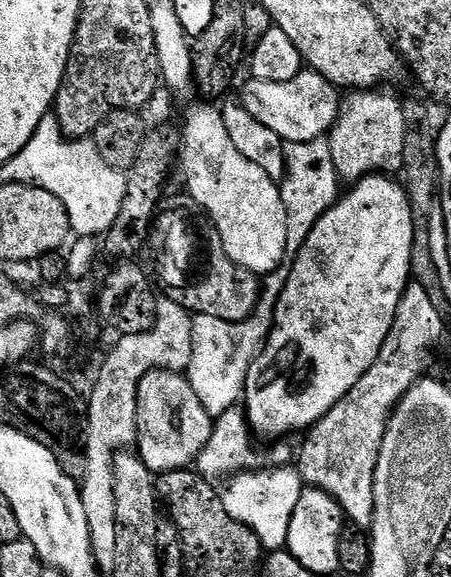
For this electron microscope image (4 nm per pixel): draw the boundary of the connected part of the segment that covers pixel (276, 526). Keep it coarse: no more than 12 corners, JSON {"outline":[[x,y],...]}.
{"outline":[[294,466],[226,480],[223,504],[268,552],[287,546],[305,484]]}

